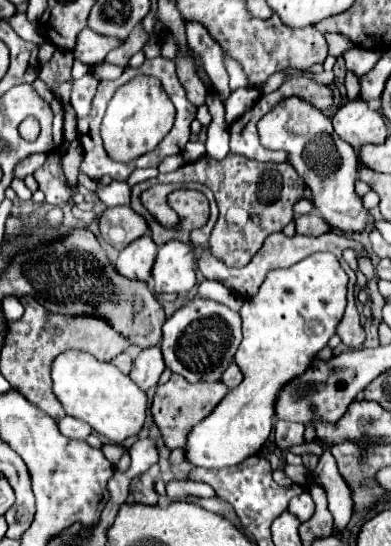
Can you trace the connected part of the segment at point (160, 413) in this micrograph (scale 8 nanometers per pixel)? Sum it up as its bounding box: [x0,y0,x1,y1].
[150,374,230,450]

